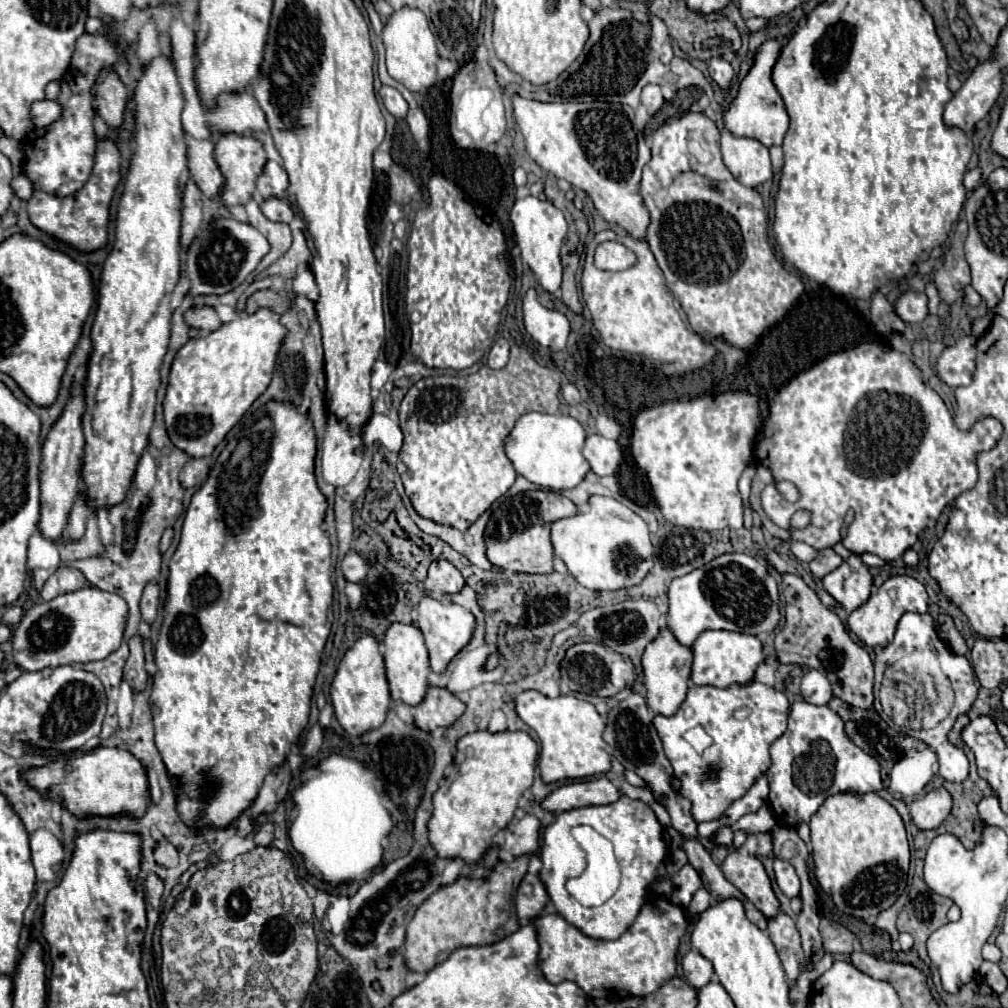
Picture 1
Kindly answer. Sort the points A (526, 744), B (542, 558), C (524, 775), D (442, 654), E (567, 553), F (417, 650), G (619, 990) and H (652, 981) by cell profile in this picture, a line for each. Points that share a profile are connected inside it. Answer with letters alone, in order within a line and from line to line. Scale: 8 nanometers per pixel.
A C
B
D
E
F
G H

